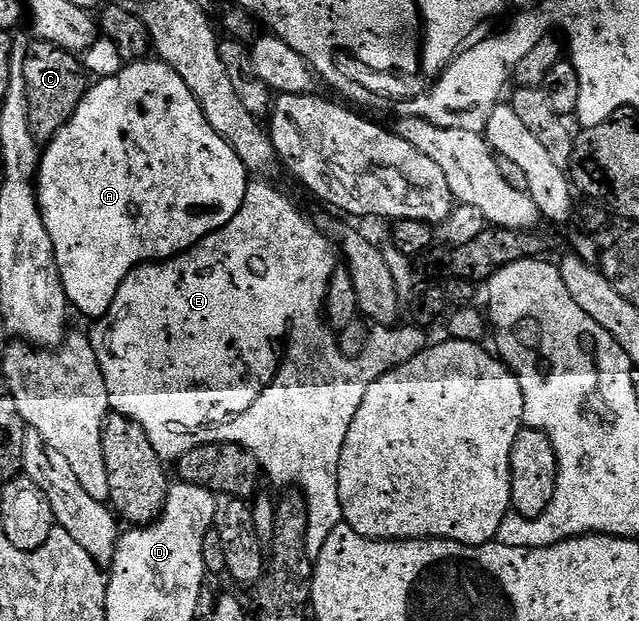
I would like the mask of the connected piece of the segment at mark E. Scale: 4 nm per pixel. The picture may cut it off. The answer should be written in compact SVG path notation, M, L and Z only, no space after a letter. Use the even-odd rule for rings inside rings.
M253 179L250 180L249 186L247 187L247 195L243 199L243 207L239 207L239 211L235 215L235 219L231 219L231 223L227 223L219 231L215 231L211 235L207 235L199 243L195 243L191 246L186 253L178 253L176 257L170 257L168 261L150 261L147 265L138 265L136 269L130 271L127 275L127 279L123 279L123 283L119 287L119 291L115 295L115 299L111 303L111 307L102 315L102 317L96 318L92 322L93 330L88 330L87 336L91 347L95 351L95 359L99 363L99 367L103 371L103 379L107 383L107 391L109 392L109 407L114 414L130 417L135 423L139 423L139 427L143 427L143 431L147 435L147 439L151 443L151 447L155 447L155 451L160 455L161 460L166 463L176 462L177 458L187 455L187 451L191 451L195 447L200 445L238 445L243 447L247 451L251 451L251 455L255 455L255 459L260 463L264 476L269 477L277 485L285 485L281 487L296 487L301 494L305 497L305 503L307 505L307 535L305 536L305 546L307 547L307 555L311 559L315 559L319 555L319 551L323 551L323 543L327 543L327 535L331 535L331 531L335 531L335 527L339 527L343 524L343 518L341 515L341 504L339 503L339 455L343 451L343 443L347 439L347 431L351 427L351 423L355 419L355 411L359 411L359 403L363 403L363 395L367 395L367 387L371 387L371 383L376 377L381 377L385 373L389 373L395 367L399 367L403 363L410 362L411 359L417 354L421 354L423 350L427 349L429 346L429 339L427 339L426 333L428 333L422 326L416 326L412 323L405 323L405 326L396 325L396 326L374 326L371 331L371 336L366 342L364 351L360 353L357 357L344 357L341 354L341 349L337 345L337 337L335 336L334 330L330 329L326 320L325 320L325 296L327 295L327 287L329 286L329 280L333 274L334 269L338 268L339 261L335 256L335 249L329 246L329 241L304 217L303 214L297 210L297 205L288 197L285 193L280 193L273 185L268 185L267 182L261 181L265 179ZM281 337L285 341L285 349L289 349L289 355L287 355L287 361L285 361L285 367L281 371L281 375L277 377L277 381L273 383L271 389L265 389L265 393L259 397L259 393L255 397L249 399L249 393L247 393L247 375L255 373L255 379L259 379L259 361L263 359L269 359L275 349L275 355L281 353Z

